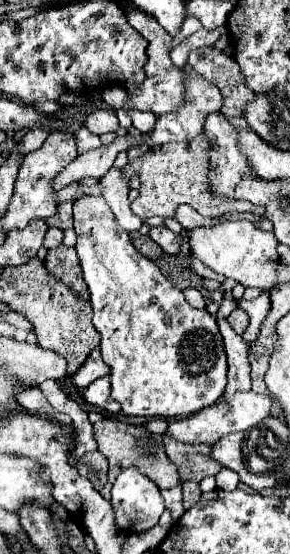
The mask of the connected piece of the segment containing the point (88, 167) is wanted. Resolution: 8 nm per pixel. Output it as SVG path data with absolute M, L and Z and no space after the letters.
M118 137L114 143L110 145L102 145L100 149L94 149L92 155L80 155L76 157L76 161L72 161L70 165L66 165L60 175L58 175L58 181L60 181L60 189L78 181L78 179L84 179L84 177L94 177L94 179L100 179L108 173L108 169L112 167L116 155L120 151L126 151L128 147L132 145L138 145L144 137Z

